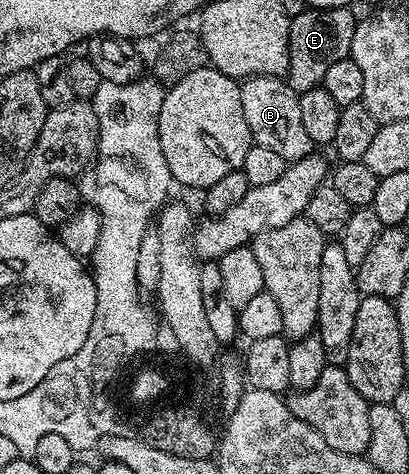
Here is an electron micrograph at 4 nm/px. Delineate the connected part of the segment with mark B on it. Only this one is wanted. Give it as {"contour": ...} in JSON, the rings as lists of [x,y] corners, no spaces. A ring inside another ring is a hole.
{"contour":[[[248,77],[241,82],[240,103],[244,106],[244,119],[248,119],[248,131],[253,144],[260,147],[272,147],[288,163],[304,159],[312,152],[312,142],[308,139],[308,131],[304,131],[304,123],[300,116],[299,94],[282,77]]]}

